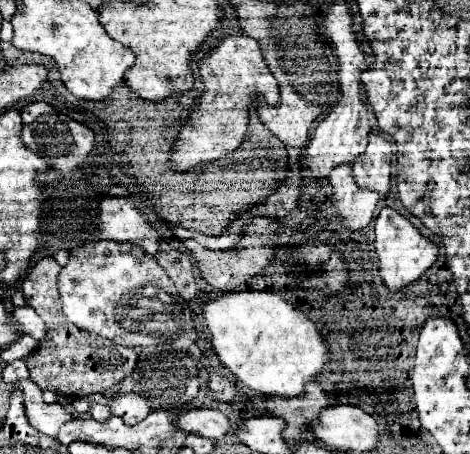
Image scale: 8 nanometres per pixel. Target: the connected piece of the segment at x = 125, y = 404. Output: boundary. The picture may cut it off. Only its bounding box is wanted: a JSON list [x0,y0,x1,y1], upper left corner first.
[110,394,152,424]

